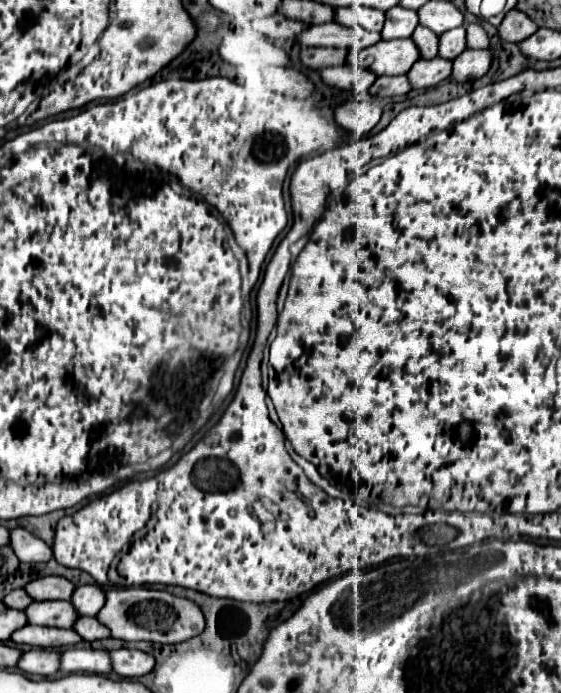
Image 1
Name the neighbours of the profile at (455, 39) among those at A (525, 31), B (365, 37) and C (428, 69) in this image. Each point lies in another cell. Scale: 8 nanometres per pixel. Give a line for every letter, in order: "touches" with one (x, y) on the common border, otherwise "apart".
A: apart
B: apart
C: touches (444, 58)

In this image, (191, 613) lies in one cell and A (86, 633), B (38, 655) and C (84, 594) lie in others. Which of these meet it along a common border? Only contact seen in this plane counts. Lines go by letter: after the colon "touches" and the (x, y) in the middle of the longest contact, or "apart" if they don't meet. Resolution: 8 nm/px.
A: touches (104, 625)
B: apart
C: touches (103, 605)

